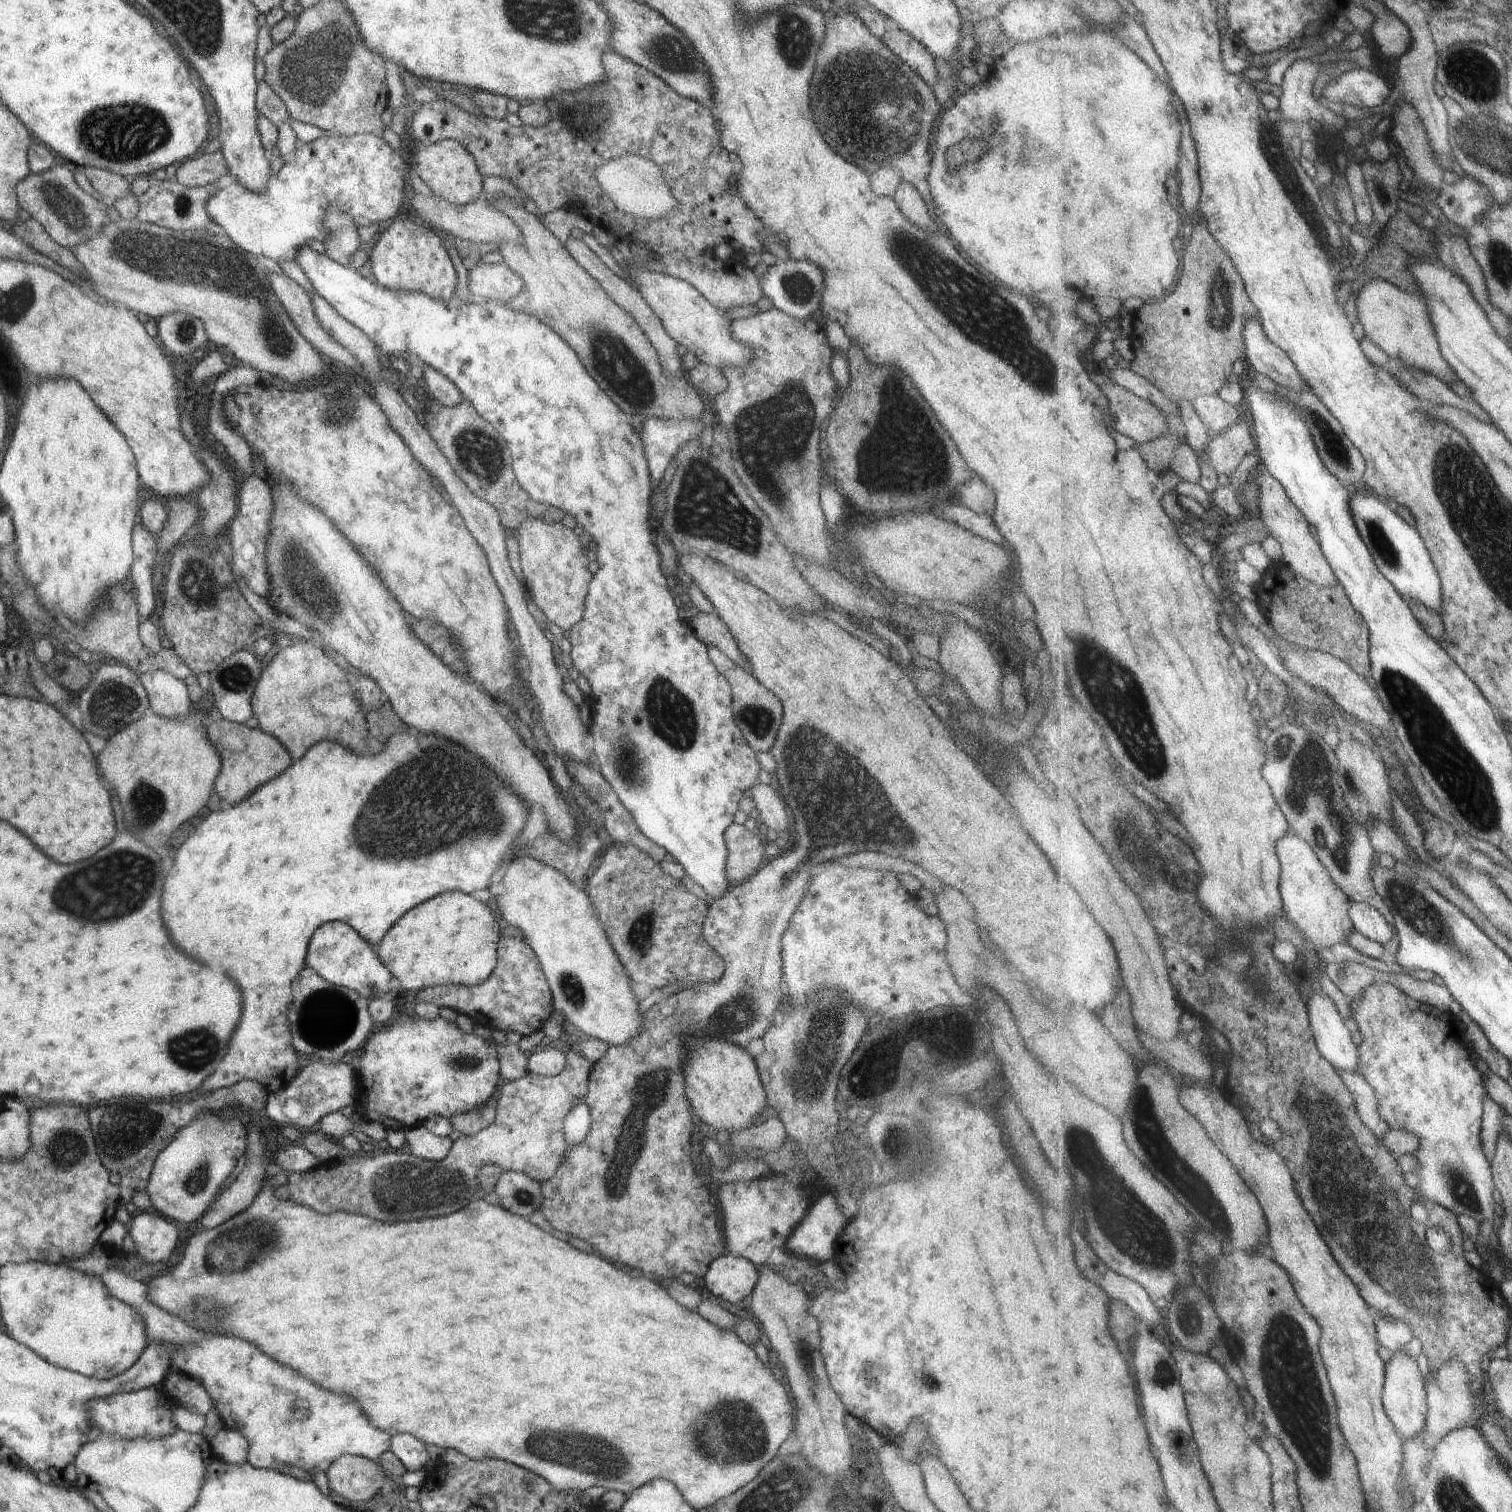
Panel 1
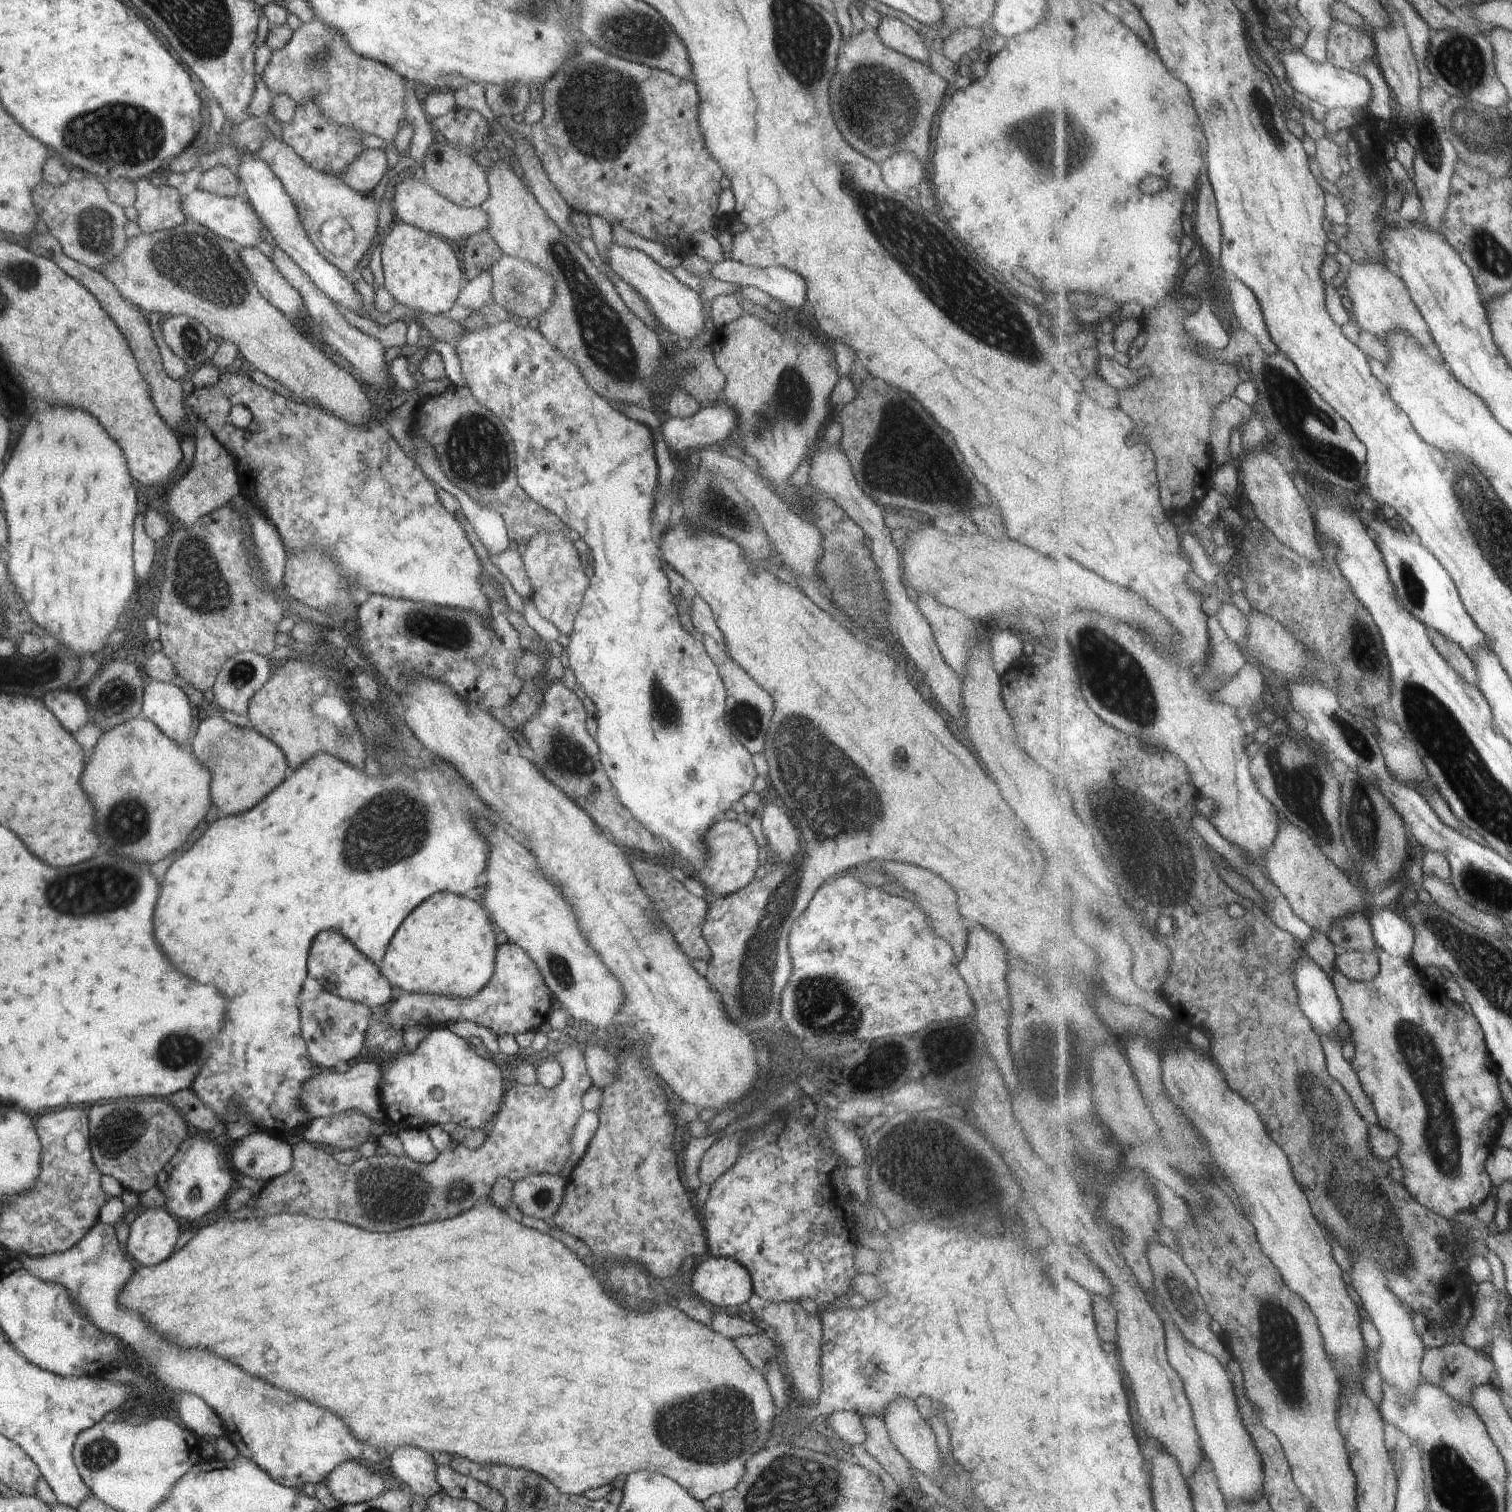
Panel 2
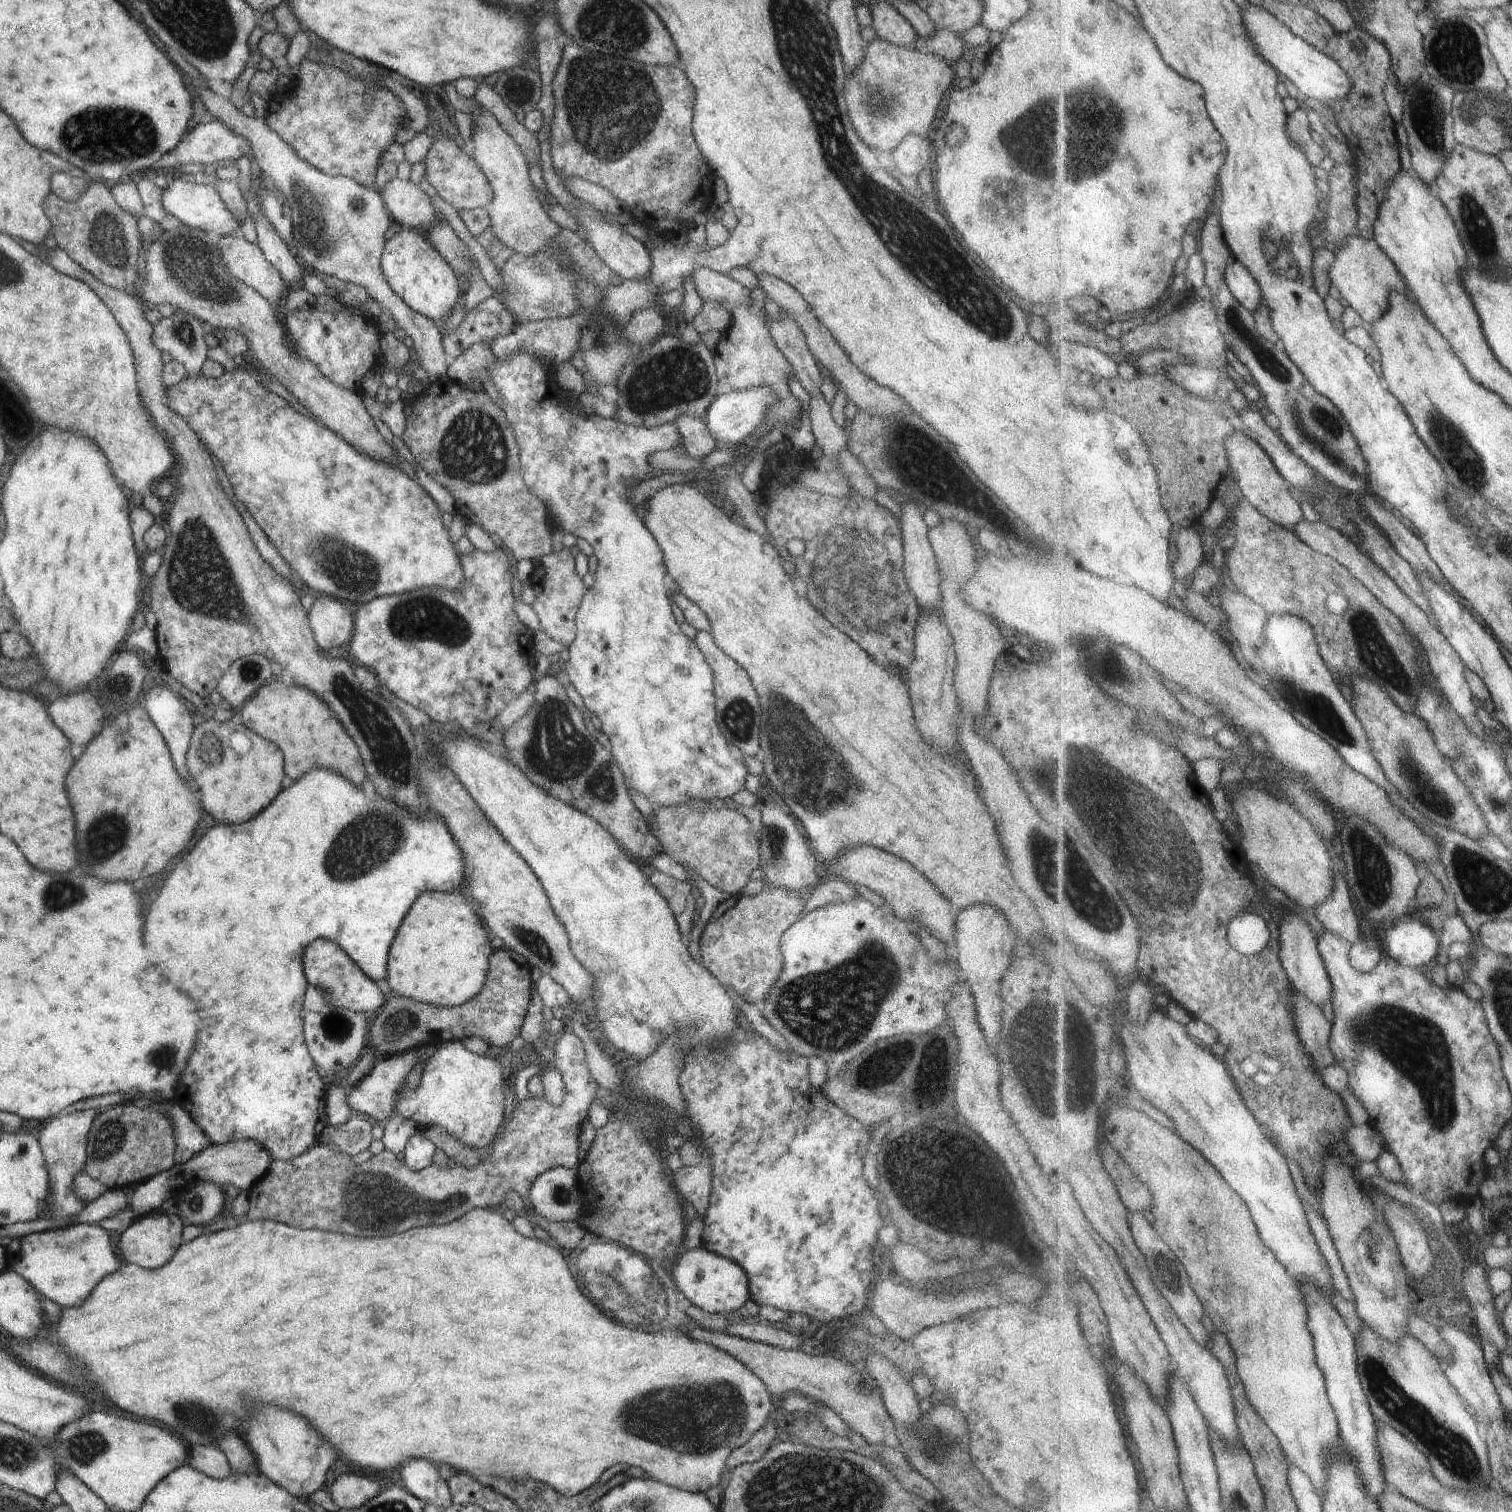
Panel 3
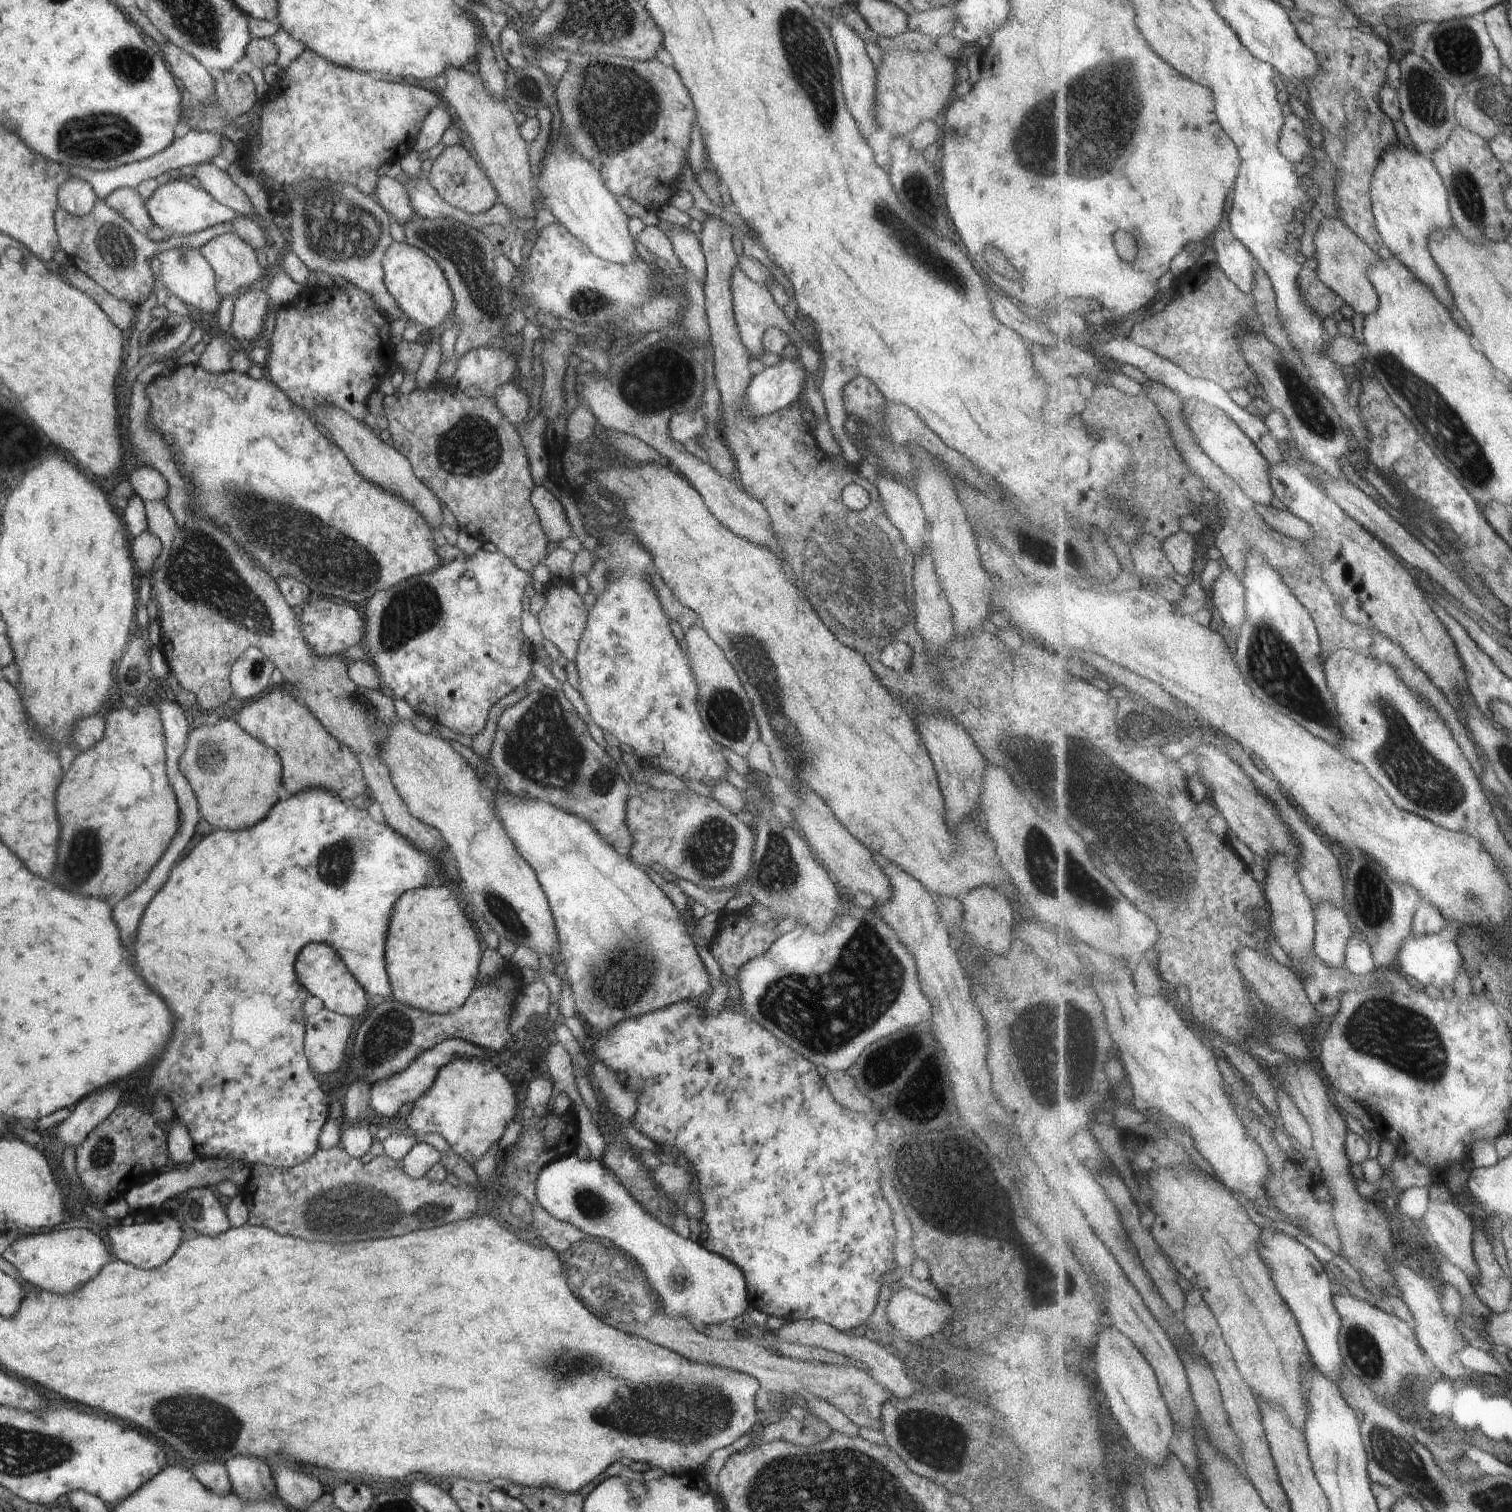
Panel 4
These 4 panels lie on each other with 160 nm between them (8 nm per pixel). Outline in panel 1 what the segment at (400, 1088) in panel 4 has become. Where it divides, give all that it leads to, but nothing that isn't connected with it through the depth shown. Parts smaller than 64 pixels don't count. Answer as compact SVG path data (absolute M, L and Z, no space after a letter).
M316 1059L313 1064L299 1070L299 1073L278 1092L267 1096L263 1114L282 1126L292 1128L317 1127L323 1116L341 1111L347 1106L357 1104L359 1078L355 1068L348 1063L330 1063Z

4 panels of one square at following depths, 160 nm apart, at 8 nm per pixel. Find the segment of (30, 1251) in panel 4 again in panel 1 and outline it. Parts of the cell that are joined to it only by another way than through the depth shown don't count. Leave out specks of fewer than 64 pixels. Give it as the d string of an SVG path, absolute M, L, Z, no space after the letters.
M98 1240L94 1243L89 1255L63 1263L73 1267L75 1271L89 1273L97 1279L101 1279L110 1295L131 1306L136 1314L141 1315L147 1336L146 1347L152 1342L174 1346L173 1351L169 1352L171 1361L168 1372L184 1373L206 1390L212 1399L214 1408L218 1408L218 1412L220 1412L224 1427L236 1430L246 1438L248 1463L251 1466L281 1472L282 1467L285 1468L286 1464L286 1466L301 1468L306 1473L312 1472L312 1470L322 1470L326 1473L332 1462L340 1456L355 1455L377 1462L378 1458L389 1450L391 1435L386 1430L380 1430L374 1424L370 1424L369 1418L362 1414L360 1406L354 1400L322 1390L320 1386L302 1378L298 1371L294 1372L291 1368L286 1368L286 1366L274 1362L272 1358L264 1356L264 1353L260 1352L260 1349L253 1343L236 1337L209 1335L151 1303L145 1281L133 1279L118 1265L108 1268L110 1255L120 1252L120 1250L112 1250L108 1246L102 1246Z

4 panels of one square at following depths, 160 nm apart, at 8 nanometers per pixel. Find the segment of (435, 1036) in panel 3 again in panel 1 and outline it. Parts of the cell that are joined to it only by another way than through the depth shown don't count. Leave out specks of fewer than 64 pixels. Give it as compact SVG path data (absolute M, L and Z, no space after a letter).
M504 938L497 942L497 963L492 974L479 985L438 985L417 992L417 1002L431 1002L438 1008L451 1008L468 1015L476 1025L489 1029L530 1036L542 1030L544 1023L553 1016L551 990L538 958L518 938Z

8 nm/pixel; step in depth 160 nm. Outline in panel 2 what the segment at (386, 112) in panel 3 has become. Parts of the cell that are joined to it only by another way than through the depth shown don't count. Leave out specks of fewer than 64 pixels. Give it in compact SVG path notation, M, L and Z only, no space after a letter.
M306 99L295 107L294 118L290 122L280 123L283 141L294 149L295 153L314 170L330 175L341 175L350 166L350 163L365 149L362 145L364 131L356 131L352 127L345 127L335 123L312 100Z

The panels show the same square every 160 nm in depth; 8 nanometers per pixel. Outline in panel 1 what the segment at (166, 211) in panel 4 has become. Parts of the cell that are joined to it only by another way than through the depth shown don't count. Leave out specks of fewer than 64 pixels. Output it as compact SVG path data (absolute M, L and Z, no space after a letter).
M356 134L353 136L322 136L312 142L297 144L296 160L282 166L279 174L268 176L266 188L260 192L248 190L246 186L231 184L206 202L206 212L214 222L226 232L229 240L241 250L252 256L266 257L279 264L296 260L298 250L302 250L312 239L324 244L330 238L330 230L326 228L326 213L338 206L354 220L354 226L361 228L372 224L386 225L399 218L404 202L404 188L407 185L408 164L404 162L399 151L390 147L383 139L372 134Z

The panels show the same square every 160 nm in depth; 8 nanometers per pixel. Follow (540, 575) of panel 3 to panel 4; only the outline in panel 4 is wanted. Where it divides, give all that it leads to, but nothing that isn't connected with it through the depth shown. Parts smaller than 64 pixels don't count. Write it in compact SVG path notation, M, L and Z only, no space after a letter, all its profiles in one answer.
M548 580L542 586L542 593L545 594L545 605L541 608L537 617L543 638L554 644L561 654L572 662L576 658L577 648L587 621L588 613L584 601L574 591L571 582Z

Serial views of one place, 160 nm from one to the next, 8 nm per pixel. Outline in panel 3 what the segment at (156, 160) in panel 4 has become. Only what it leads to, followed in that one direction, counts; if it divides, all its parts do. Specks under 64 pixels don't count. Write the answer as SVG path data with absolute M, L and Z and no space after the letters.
M210 121L206 124L196 125L191 131L186 131L178 141L175 150L162 155L148 170L134 172L127 179L136 181L147 175L153 177L164 168L174 168L174 166L178 168L181 164L216 165L217 163L234 163L238 158L246 155L252 158L251 146L246 139L236 136L228 127L224 127L221 122Z

